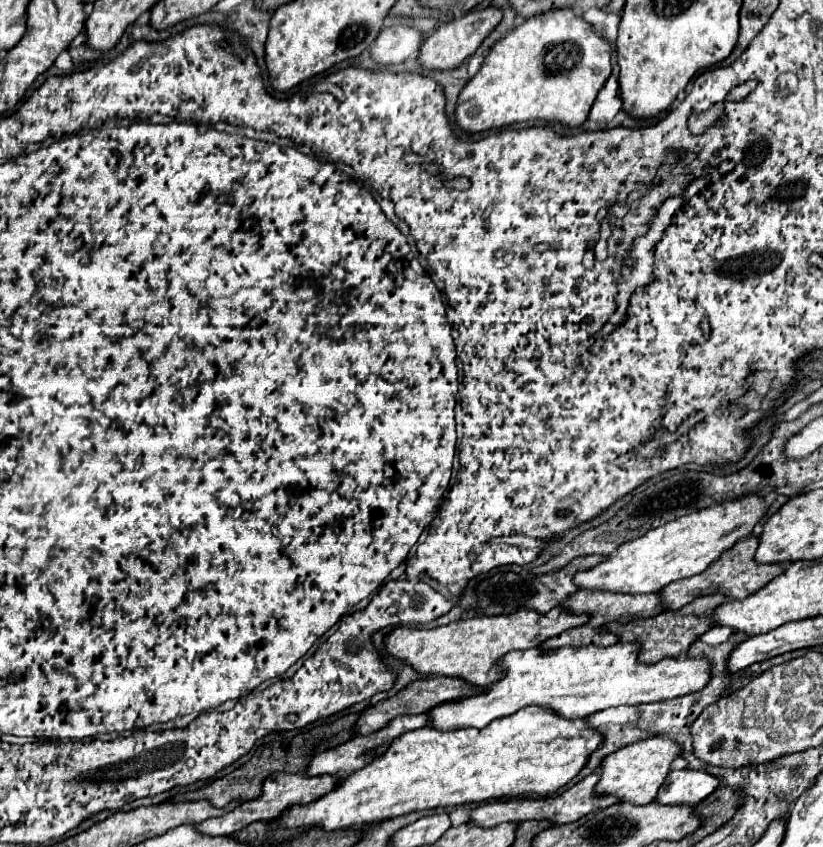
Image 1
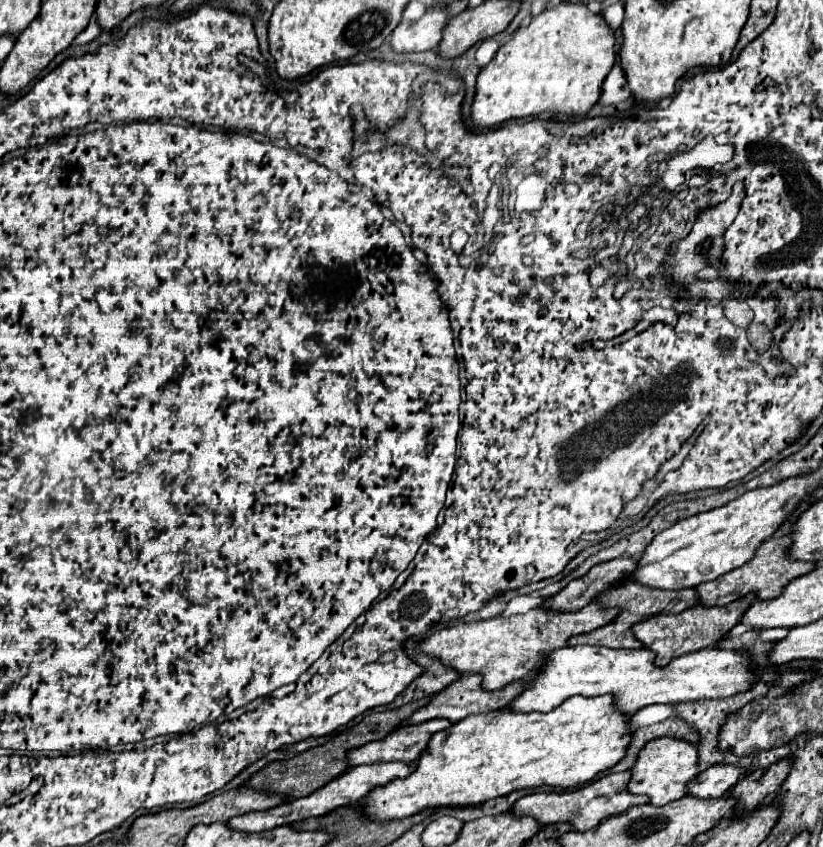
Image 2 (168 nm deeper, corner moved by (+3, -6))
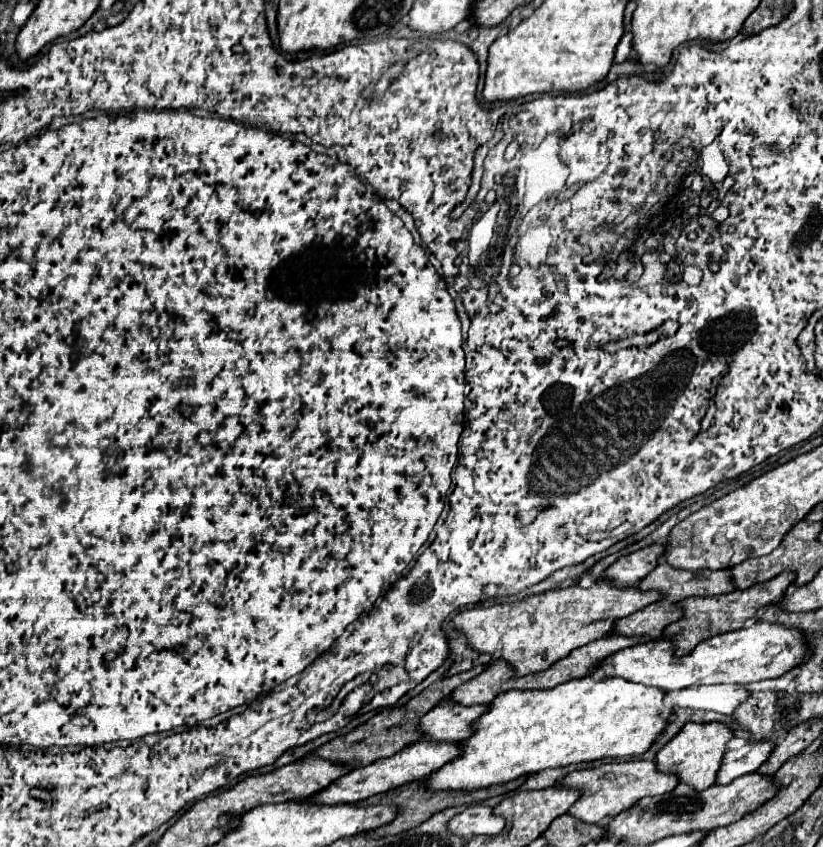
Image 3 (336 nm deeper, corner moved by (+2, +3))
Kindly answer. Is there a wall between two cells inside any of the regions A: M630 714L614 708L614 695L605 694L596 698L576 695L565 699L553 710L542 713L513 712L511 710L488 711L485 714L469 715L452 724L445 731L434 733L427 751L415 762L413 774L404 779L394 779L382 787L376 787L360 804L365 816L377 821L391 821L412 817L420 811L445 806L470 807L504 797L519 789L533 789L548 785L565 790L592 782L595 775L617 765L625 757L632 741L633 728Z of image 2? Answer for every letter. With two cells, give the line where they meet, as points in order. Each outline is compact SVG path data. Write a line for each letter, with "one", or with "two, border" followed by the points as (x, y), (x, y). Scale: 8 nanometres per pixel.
A: one

